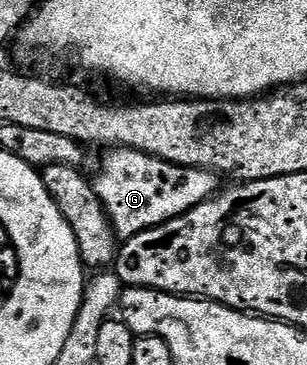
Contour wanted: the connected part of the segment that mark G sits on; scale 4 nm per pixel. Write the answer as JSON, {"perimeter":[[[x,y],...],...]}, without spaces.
{"perimeter":[[[109,147],[104,150],[101,173],[92,174],[95,195],[103,203],[109,222],[122,242],[156,225],[167,223],[218,192],[218,174],[207,169],[172,165],[143,151]]]}

